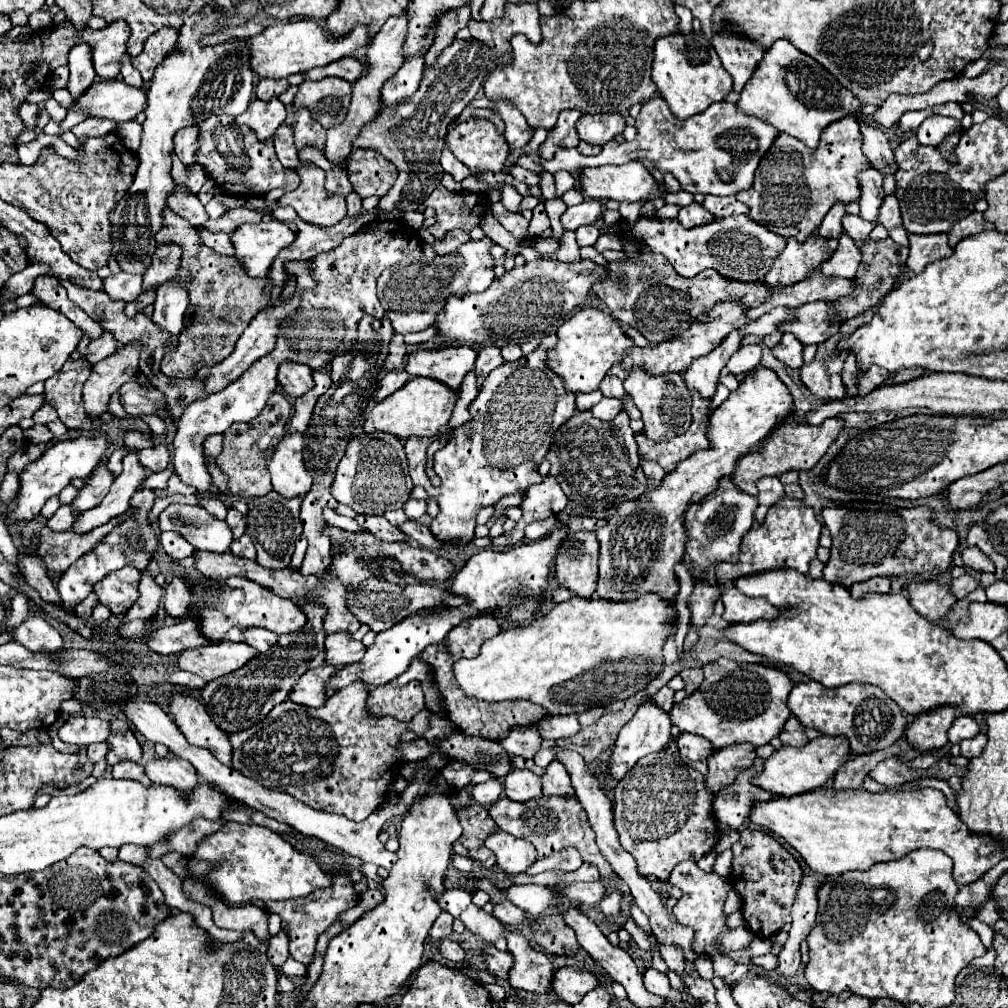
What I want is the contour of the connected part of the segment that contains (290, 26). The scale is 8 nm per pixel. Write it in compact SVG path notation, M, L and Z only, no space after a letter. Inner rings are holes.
M299 19L299 21L277 21L269 25L261 35L255 35L249 41L249 49L251 49L251 61L255 73L259 73L261 77L283 79L293 73L305 73L313 67L321 67L341 57L347 57L357 49L367 47L369 41L371 41L369 27L355 27L349 35L343 35L341 39L333 39L331 35L323 33L315 21Z

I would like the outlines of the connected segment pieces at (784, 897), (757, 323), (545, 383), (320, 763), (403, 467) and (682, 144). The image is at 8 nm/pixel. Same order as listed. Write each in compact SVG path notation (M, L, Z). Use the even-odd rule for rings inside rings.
M743 829L741 839L731 847L733 867L729 881L743 899L743 917L755 935L771 937L791 921L791 905L801 883L801 867L795 857L771 835L759 829Z
M717 303L707 313L707 317L701 317L697 323L693 323L691 329L681 333L677 339L671 339L671 341L661 343L661 345L655 345L653 349L633 347L627 355L623 355L623 361L617 363L611 369L611 375L617 375L619 379L625 379L633 365L641 365L641 367L645 367L653 375L663 375L663 373L669 373L669 371L681 373L681 371L689 369L693 357L701 357L701 355L709 353L711 349L715 349L725 339L725 335L729 335L733 329L741 329L747 335L765 337L765 335L777 333L777 323L785 323L785 319L793 319L793 309L787 309L787 307L775 307L773 311L761 315L759 319L749 319L747 311L749 311L749 307L745 307L741 303Z
M533 351L513 363L503 363L499 369L495 369L489 375L489 381L479 389L477 399L469 405L471 421L451 429L449 443L439 453L435 453L435 473L441 477L441 485L433 487L429 479L425 479L423 487L427 495L439 503L441 509L431 523L431 531L437 539L441 541L461 539L461 543L469 543L473 539L475 517L481 509L493 507L495 503L499 503L499 499L513 493L519 493L523 499L525 491L531 485L543 481L537 467L549 453L557 429L565 421L569 421L577 409L575 395L565 391L565 381L555 371L549 371L545 359L547 359L545 351Z
M357 681L349 683L349 687L343 687L341 691L335 691L319 709L297 707L289 701L279 703L261 723L229 735L233 747L233 767L249 779L255 779L263 787L285 791L313 809L345 815L351 821L365 821L367 815L371 815L387 801L389 783L395 777L393 773L397 773L397 767L403 763L401 755L395 749L401 735L411 731L421 737L431 727L429 709L419 711L409 723L401 723L391 717L373 717L367 711L367 695L369 687Z
M365 433L357 435L357 439L351 439L335 471L335 481L331 485L333 497L339 503L349 505L357 513L383 515L389 509L403 509L405 501L411 495L413 483L409 477L409 465L403 451L403 441L401 439L395 441L397 443L393 445L391 441Z
M655 95L644 103L635 120L635 141L609 141L595 157L585 157L577 149L559 147L557 155L553 155L551 161L541 163L543 169L549 173L555 173L559 169L579 173L587 167L623 165L637 159L649 159L659 171L673 173L681 183L683 191L689 191L693 195L735 195L753 185L753 173L761 157L767 153L773 139L779 135L779 131L769 123L763 123L751 115L743 115L735 109L733 103L725 101L713 103L703 113L681 121L671 113L667 101Z

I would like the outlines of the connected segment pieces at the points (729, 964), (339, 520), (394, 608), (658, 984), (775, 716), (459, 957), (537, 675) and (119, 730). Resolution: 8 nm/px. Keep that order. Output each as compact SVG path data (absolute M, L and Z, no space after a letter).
M715 957L715 975L717 977L727 977L733 973L735 969L735 961L729 959L729 957Z
M325 509L325 521L331 523L331 525L335 525L335 527L347 529L347 531L349 531L349 529L351 529L351 531L363 531L363 529L357 525L355 519L345 517L345 515L339 515L339 513L335 513L333 509Z
M369 579L369 581L363 581L357 589L349 587L347 603L349 603L349 611L361 623L367 623L371 629L389 629L393 623L399 623L403 617L407 617L415 611L441 607L445 603L447 605L461 605L461 603L465 603L465 599L453 597L449 591L427 585L427 583L413 583L413 585L407 585L407 587L399 587L399 585L389 583L385 579Z
M653 967L645 971L645 975L643 975L643 981L645 981L645 989L647 989L649 993L653 993L653 995L667 997L667 993L671 991L667 975L659 973L659 971L657 971L657 969L653 969Z
M717 659L703 665L705 679L693 695L675 703L669 711L671 723L683 733L697 733L713 743L715 749L749 741L755 747L777 737L789 719L787 695L793 681L777 667L763 663L737 663L731 659Z
M443 939L439 949L441 949L441 955L443 955L445 959L467 965L467 953L459 947L459 943L455 943L455 941L451 941L451 939Z
M647 593L647 595L641 595L639 599L635 601L625 601L625 603L613 603L613 601L605 601L605 599L583 599L583 597L573 597L571 601L567 603L559 603L555 605L545 617L541 617L539 621L535 621L533 625L527 625L527 627L515 627L515 629L507 629L507 631L501 631L499 635L495 635L493 639L487 639L483 645L481 645L481 653L473 659L459 659L455 665L453 665L453 673L455 673L455 679L457 679L457 685L465 691L465 695L469 697L475 697L475 699L481 699L481 701L517 701L517 699L525 699L525 701L531 701L531 703L537 703L541 705L549 715L567 715L567 713L581 713L581 711L587 711L595 705L611 705L615 701L625 701L627 697L635 695L637 691L645 689L645 685L649 683L651 677L655 677L663 665L663 645L665 645L665 639L669 635L675 633L675 627L669 627L669 621L675 621L677 619L677 611L671 603L667 603L665 599L661 599L659 595L653 595L653 593Z
M111 721L111 735L107 741L109 741L107 753L109 765L115 765L121 759L131 759L137 763L141 761L141 745L125 721Z

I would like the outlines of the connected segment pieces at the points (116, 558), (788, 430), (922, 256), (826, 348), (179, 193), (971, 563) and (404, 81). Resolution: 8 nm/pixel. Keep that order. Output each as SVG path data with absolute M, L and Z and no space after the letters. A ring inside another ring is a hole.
M141 489L131 497L131 505L137 507L137 515L133 519L125 519L121 525L117 525L97 547L93 547L89 553L85 553L83 557L79 557L59 579L57 583L57 591L61 595L61 607L69 613L75 611L77 601L83 601L91 591L93 585L103 579L107 573L117 571L121 567L125 567L127 563L131 563L133 567L137 567L139 571L143 571L149 565L149 559L153 557L153 551L157 549L157 535L151 529L147 515L153 507L155 501L155 489Z
M827 419L823 425L811 425L811 423L787 423L787 425L779 425L777 429L773 429L765 441L759 445L757 451L753 453L747 453L743 455L739 461L737 461L737 467L735 467L735 473L733 473L733 481L735 485L749 493L749 495L755 495L757 493L757 487L755 483L761 479L761 477L767 477L767 475L781 475L789 469L797 469L797 471L803 471L803 469L811 469L829 449L829 445L837 439L839 431L843 429L845 421L841 419Z
M909 235L907 267L913 273L921 273L927 263L949 257L951 251L947 235Z
M829 339L819 345L813 363L801 367L801 381L821 399L843 399L845 385L841 381L843 355L837 355L837 339L833 339L833 347Z
M175 185L173 195L169 195L167 205L173 207L173 211L177 211L177 215L187 219L191 225L203 225L209 219L207 211L201 205L201 201L197 199L197 195L185 195L185 187Z
M967 547L967 549L961 553L961 559L963 559L963 565L965 565L965 567L979 569L979 571L989 571L989 573L995 571L993 561L991 561L979 547Z
M411 55L405 59L405 63L399 67L399 71L387 79L385 87L381 89L381 101L383 109L395 107L397 103L409 99L419 89L421 77L425 71L425 55Z

